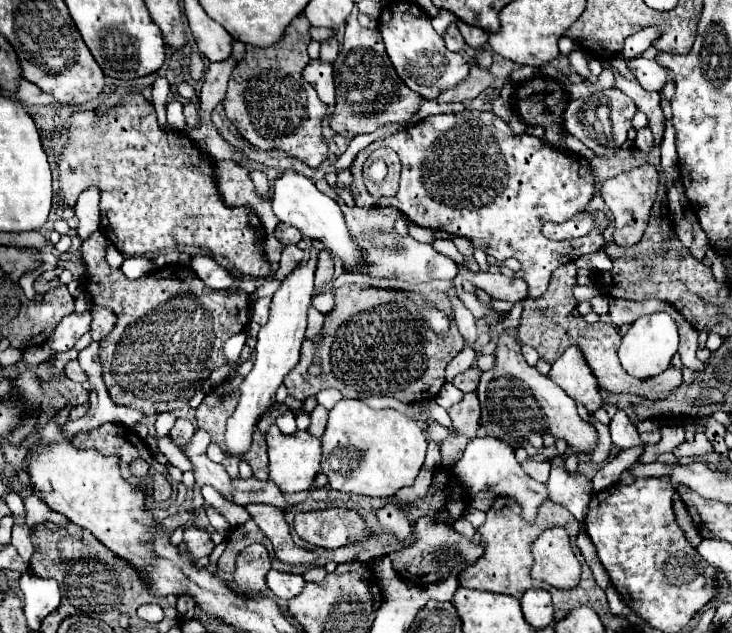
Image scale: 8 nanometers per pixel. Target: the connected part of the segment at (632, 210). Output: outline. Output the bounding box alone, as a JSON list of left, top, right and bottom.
[600,163,659,247]

